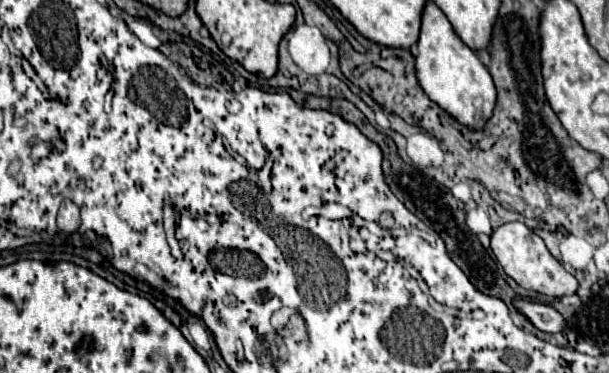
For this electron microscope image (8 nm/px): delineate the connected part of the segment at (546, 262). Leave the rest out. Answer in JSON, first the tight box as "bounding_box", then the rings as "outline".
{"bounding_box":[490,223,578,297],"outline":[[[504,223],[498,229],[494,229],[490,237],[490,247],[492,253],[496,255],[498,263],[504,267],[506,275],[510,275],[520,287],[544,293],[548,297],[564,297],[564,295],[574,295],[578,289],[578,281],[574,275],[570,275],[560,261],[556,261],[550,251],[546,249],[544,241],[530,231],[524,223]]]}

